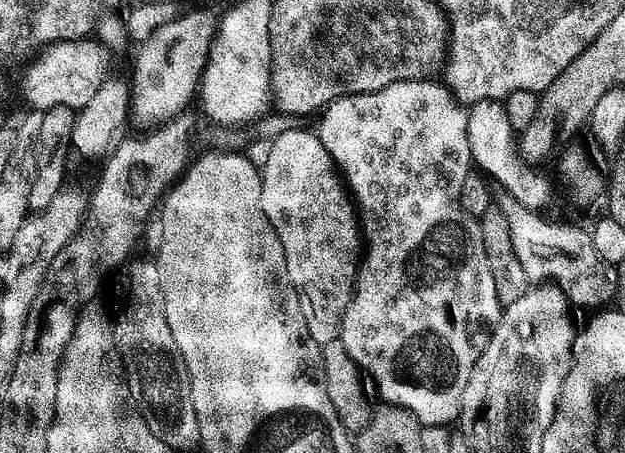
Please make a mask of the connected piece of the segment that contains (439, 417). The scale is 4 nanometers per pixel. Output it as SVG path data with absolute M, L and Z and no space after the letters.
M435 79L398 81L389 83L389 87L381 87L381 91L336 97L322 110L317 126L325 151L329 151L348 190L357 202L357 212L361 218L361 237L365 242L359 274L355 276L355 294L351 296L351 307L343 316L341 338L345 351L364 372L372 373L386 404L405 407L424 427L447 425L454 417L456 420L460 416L465 387L469 383L469 377L473 375L473 367L491 342L493 330L501 316L501 306L493 283L493 271L489 271L489 259L485 259L485 239L481 239L481 227L478 220L465 212L459 202L462 183L473 173L469 138L466 134L468 110L455 100L446 84L439 82L438 85L431 80Z

